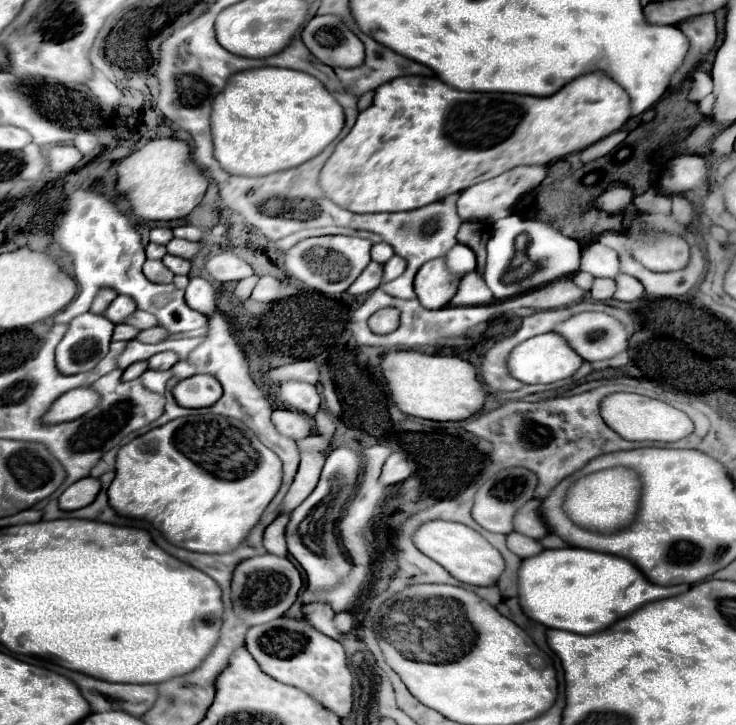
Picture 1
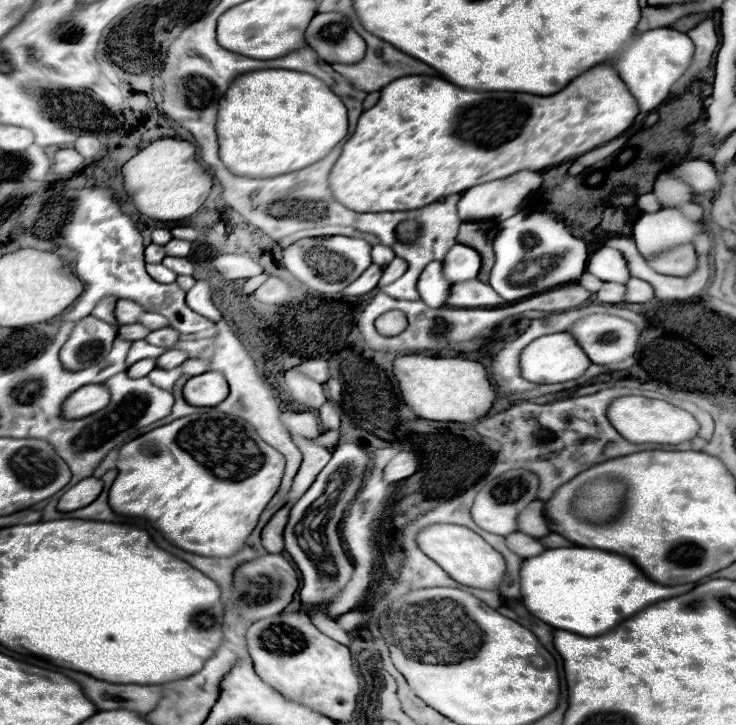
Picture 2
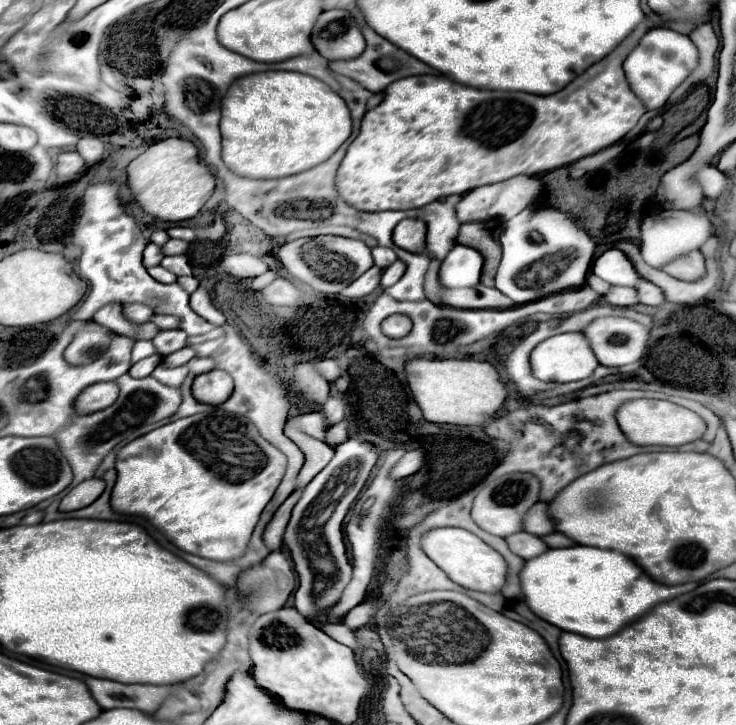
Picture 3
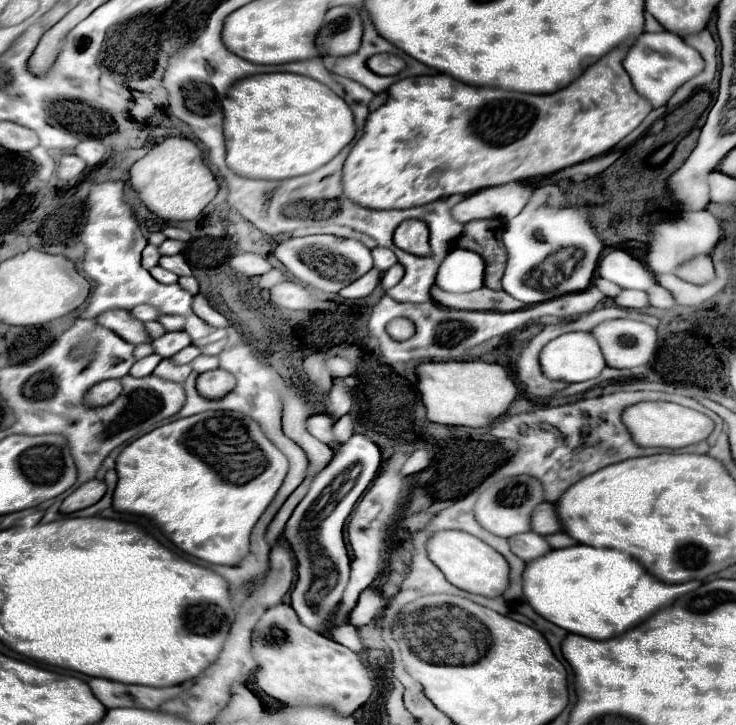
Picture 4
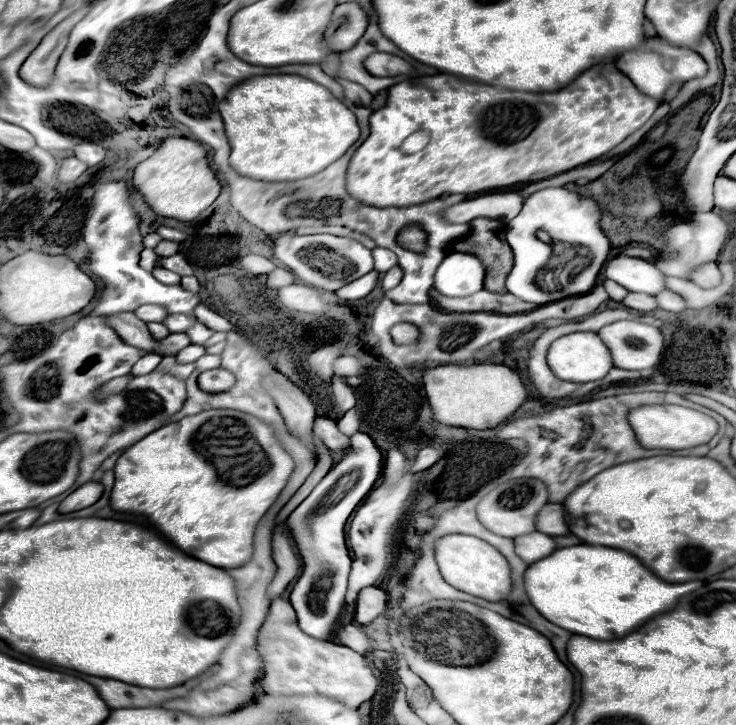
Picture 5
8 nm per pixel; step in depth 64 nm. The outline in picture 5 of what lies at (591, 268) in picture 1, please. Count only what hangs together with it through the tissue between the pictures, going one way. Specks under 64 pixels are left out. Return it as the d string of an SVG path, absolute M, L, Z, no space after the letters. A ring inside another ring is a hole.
M616 256L604 266L606 278L622 284L630 292L644 292L650 296L666 290L666 276L656 268L654 262L642 258Z

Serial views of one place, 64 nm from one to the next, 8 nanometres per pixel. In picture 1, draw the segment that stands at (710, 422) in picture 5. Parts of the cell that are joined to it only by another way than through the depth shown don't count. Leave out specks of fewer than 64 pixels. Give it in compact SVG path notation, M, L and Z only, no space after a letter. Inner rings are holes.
M610 394L604 398L600 414L604 418L604 422L618 432L622 438L626 440L634 440L634 442L676 442L682 440L686 436L690 436L694 432L694 422L690 420L688 414L684 414L682 410L660 402L660 400L652 400L640 394Z

